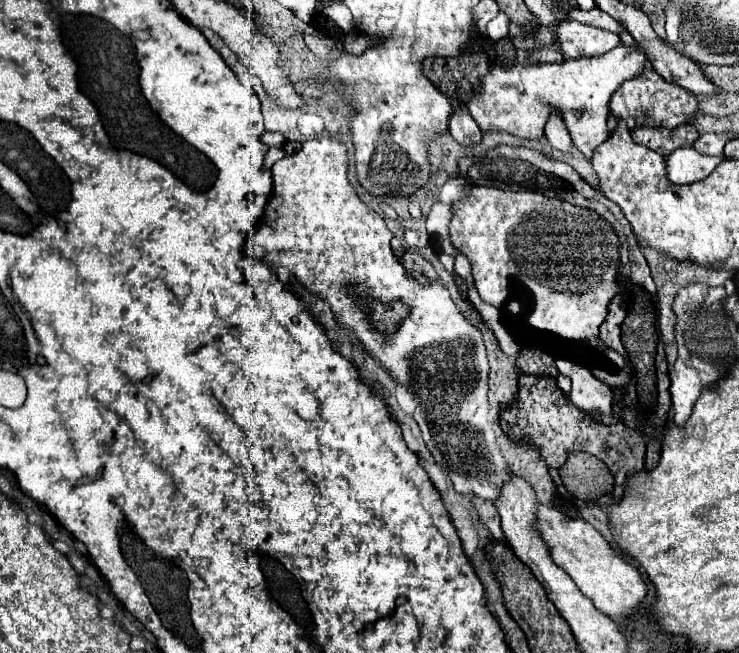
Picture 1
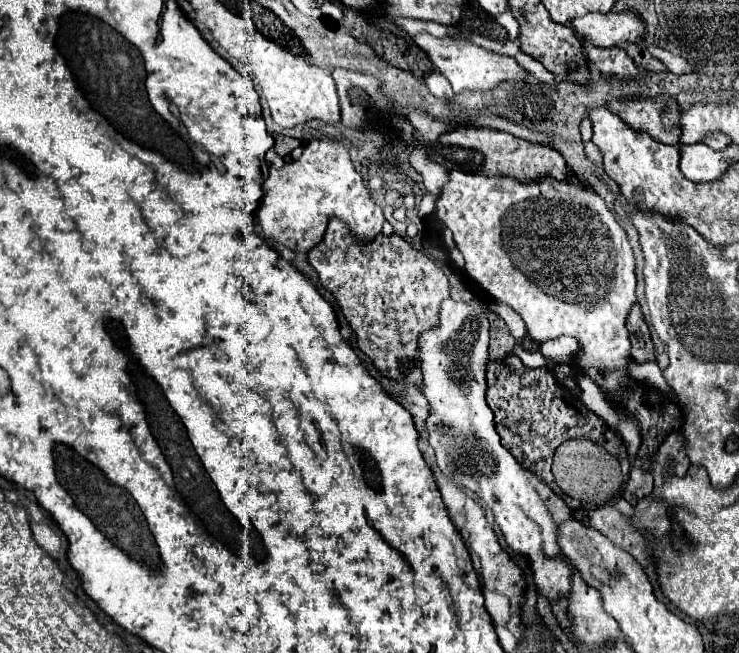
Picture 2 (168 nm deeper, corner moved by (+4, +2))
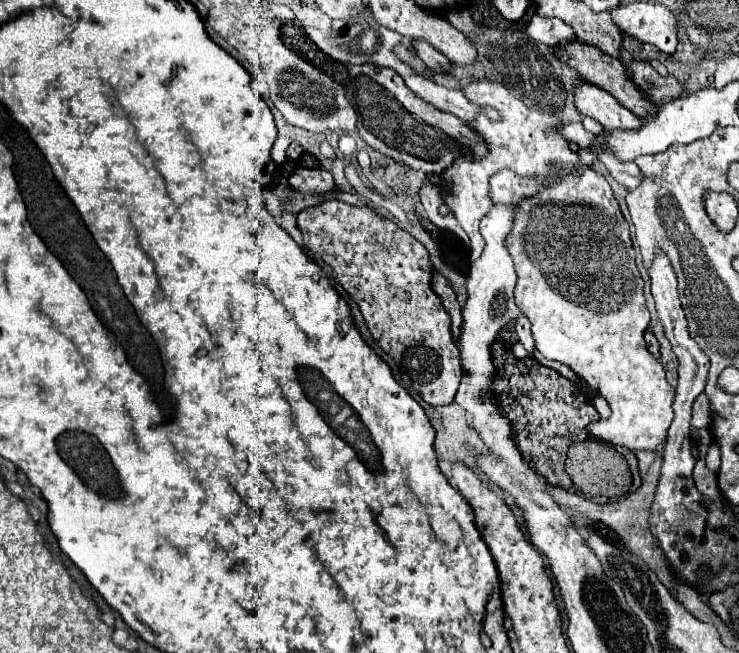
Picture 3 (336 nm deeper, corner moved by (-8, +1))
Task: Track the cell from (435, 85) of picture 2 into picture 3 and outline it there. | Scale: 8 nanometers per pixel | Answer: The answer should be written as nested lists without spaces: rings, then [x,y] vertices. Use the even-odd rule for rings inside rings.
[[[414,41],[414,49],[418,53],[418,57],[434,71],[434,73],[448,73],[452,69],[452,65],[448,63],[448,59],[436,51],[432,45],[428,45],[426,41]]]

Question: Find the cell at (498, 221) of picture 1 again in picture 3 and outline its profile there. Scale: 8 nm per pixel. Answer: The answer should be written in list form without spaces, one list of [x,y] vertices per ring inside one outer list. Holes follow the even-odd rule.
[[[476,81],[464,89],[464,95],[478,105],[496,107],[502,115],[498,123],[492,123],[486,117],[476,117],[472,123],[468,123],[488,141],[490,151],[484,159],[456,159],[456,163],[440,175],[444,203],[470,237],[470,259],[480,259],[484,251],[484,237],[480,235],[478,225],[488,213],[488,207],[492,207],[492,199],[488,199],[488,187],[490,177],[496,171],[510,169],[518,175],[532,175],[532,179],[546,182],[552,180],[553,183],[549,183],[538,194],[532,195],[532,199],[524,199],[524,203],[516,207],[516,223],[506,239],[508,253],[512,255],[518,273],[514,289],[516,305],[532,323],[536,349],[548,359],[566,363],[578,377],[582,377],[590,385],[592,391],[598,391],[610,403],[610,419],[588,425],[588,431],[594,437],[610,445],[628,447],[632,451],[662,449],[666,443],[666,431],[674,419],[672,399],[676,395],[676,389],[666,381],[664,365],[652,357],[644,343],[644,331],[650,325],[650,313],[642,295],[644,281],[636,267],[628,223],[620,213],[620,207],[614,199],[608,181],[602,173],[594,171],[592,167],[578,169],[578,154],[570,151],[568,143],[564,143],[564,139],[554,133],[554,129],[560,125],[556,117],[528,109],[520,99],[512,97],[508,89],[504,89],[500,83]],[[552,162],[557,163],[555,170],[552,169]]]

